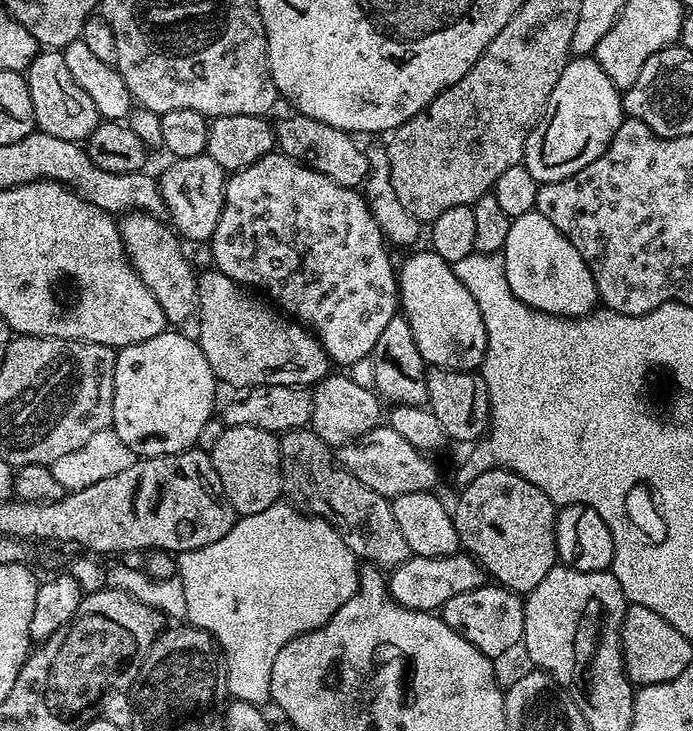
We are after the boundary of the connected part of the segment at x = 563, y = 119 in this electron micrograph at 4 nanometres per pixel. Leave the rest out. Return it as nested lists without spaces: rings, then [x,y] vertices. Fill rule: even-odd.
[[[592,56],[569,59],[554,85],[554,94],[550,94],[542,118],[526,138],[523,166],[540,184],[570,178],[608,149],[623,119],[621,89],[606,78],[606,70],[602,70]]]

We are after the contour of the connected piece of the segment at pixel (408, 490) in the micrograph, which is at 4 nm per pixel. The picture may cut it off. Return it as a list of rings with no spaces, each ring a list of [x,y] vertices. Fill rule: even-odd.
[[[377,426],[362,434],[358,439],[351,440],[349,444],[343,444],[338,449],[338,464],[358,482],[370,486],[380,496],[401,496],[402,494],[418,494],[419,492],[431,492],[440,480],[440,472],[431,455],[418,451],[398,430],[387,426]]]

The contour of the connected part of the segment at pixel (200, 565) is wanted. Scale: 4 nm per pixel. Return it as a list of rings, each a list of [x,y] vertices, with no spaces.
[[[277,502],[274,506],[266,506],[266,510],[261,510],[259,514],[241,516],[237,519],[236,525],[230,530],[230,534],[225,534],[223,538],[218,538],[218,542],[210,542],[210,546],[179,553],[175,557],[176,571],[182,580],[183,589],[186,590],[186,620],[193,628],[200,628],[204,632],[212,635],[212,639],[220,646],[220,651],[224,653],[224,664],[227,666],[226,678],[228,679],[228,696],[233,700],[250,702],[257,706],[267,705],[270,700],[270,670],[274,666],[274,658],[278,658],[278,650],[286,646],[294,638],[302,634],[312,632],[320,628],[330,618],[334,618],[336,611],[360,588],[361,569],[356,568],[358,557],[342,542],[342,538],[324,520],[309,518],[301,513],[300,509],[293,508],[287,502]]]

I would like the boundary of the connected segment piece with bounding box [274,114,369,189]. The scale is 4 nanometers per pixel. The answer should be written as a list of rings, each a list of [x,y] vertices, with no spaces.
[[[291,115],[274,128],[279,151],[310,170],[318,170],[318,174],[326,174],[338,182],[338,186],[359,189],[368,176],[369,165],[363,147],[352,141],[355,140],[353,133],[326,126],[326,122],[318,122],[309,116]]]

